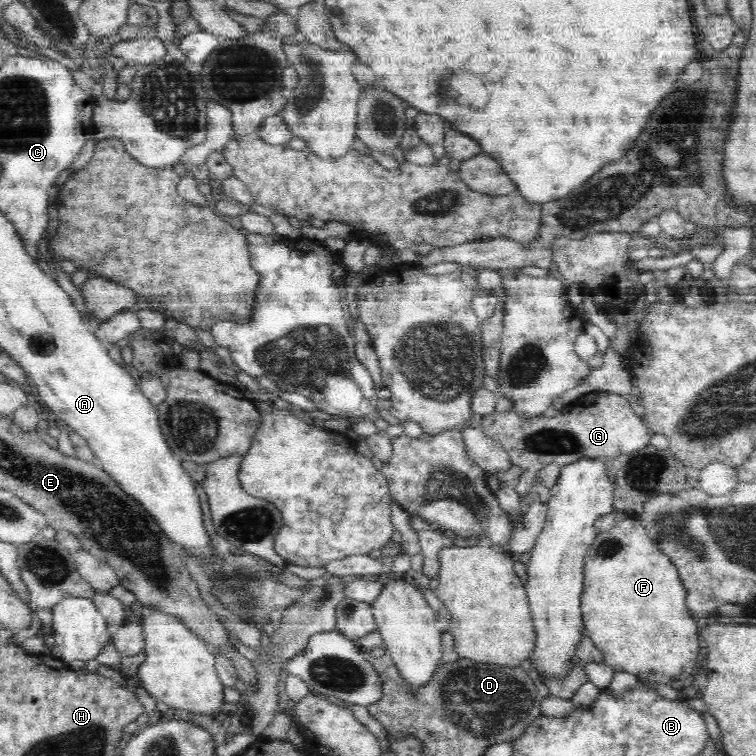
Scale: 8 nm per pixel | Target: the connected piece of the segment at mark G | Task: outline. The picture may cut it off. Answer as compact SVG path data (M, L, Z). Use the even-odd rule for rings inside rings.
M605 391L578 399L568 409L551 418L543 415L524 417L514 410L505 413L494 411L477 418L477 424L486 436L493 438L508 453L514 466L522 468L522 474L513 482L521 498L527 495L544 465L554 463L566 466L581 458L630 454L647 447L652 437L648 424L632 411L628 400Z

